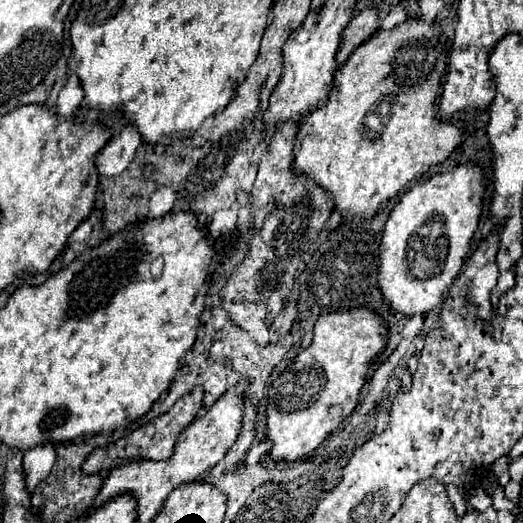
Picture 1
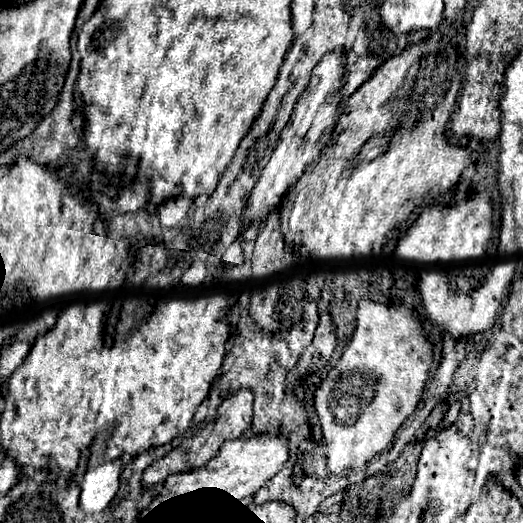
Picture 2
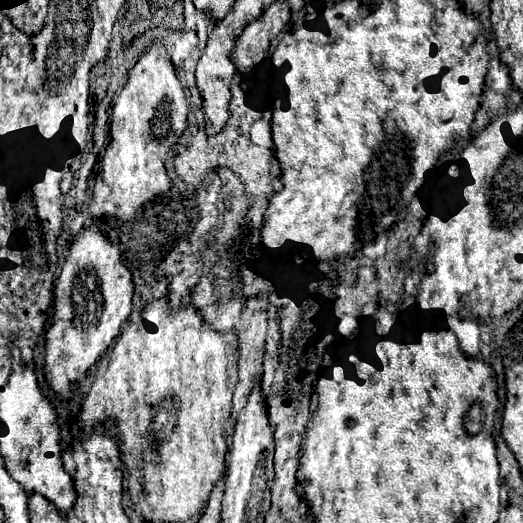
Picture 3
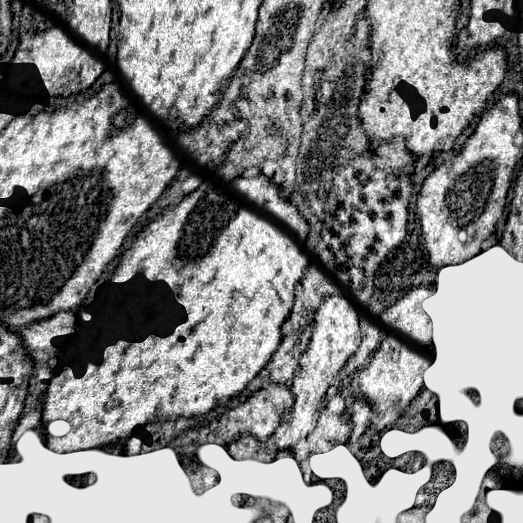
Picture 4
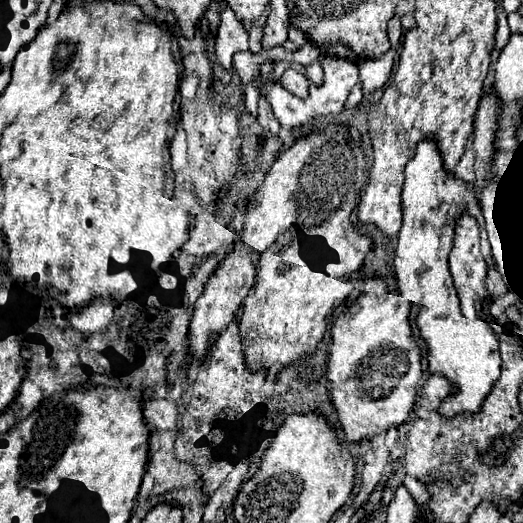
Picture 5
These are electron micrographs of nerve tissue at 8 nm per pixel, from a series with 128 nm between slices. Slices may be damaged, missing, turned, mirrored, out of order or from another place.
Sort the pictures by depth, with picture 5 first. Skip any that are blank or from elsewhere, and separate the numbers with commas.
5, 2, 1, 3, 4

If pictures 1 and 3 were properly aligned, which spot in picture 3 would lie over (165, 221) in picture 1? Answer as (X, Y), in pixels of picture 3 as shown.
(363, 219)

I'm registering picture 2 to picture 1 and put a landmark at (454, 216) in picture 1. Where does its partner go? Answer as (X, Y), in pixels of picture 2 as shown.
(479, 231)

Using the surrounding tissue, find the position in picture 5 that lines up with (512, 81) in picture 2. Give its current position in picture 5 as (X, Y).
(420, 147)

